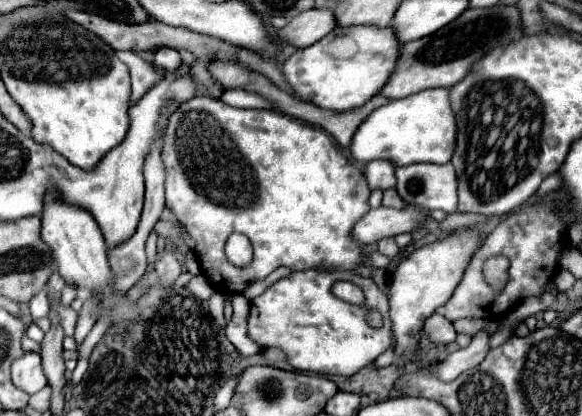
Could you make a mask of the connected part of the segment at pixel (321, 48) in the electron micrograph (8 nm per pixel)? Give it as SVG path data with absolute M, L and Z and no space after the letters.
M353 27L351 43L345 47L345 55L331 53L331 43L339 35L345 35L347 29L335 29L329 35L325 35L321 41L295 51L281 67L285 81L293 89L293 95L301 101L309 101L317 107L333 109L333 111L345 111L361 107L367 99L377 95L385 81L389 79L389 73L395 67L397 53L399 53L399 41L395 39L395 33L391 27Z

